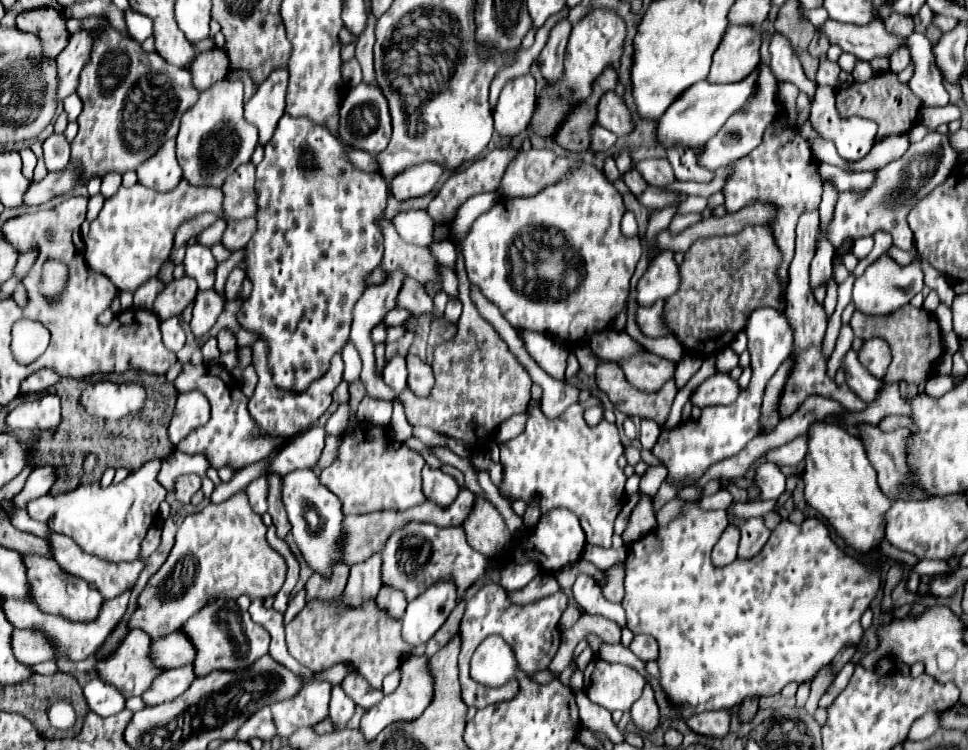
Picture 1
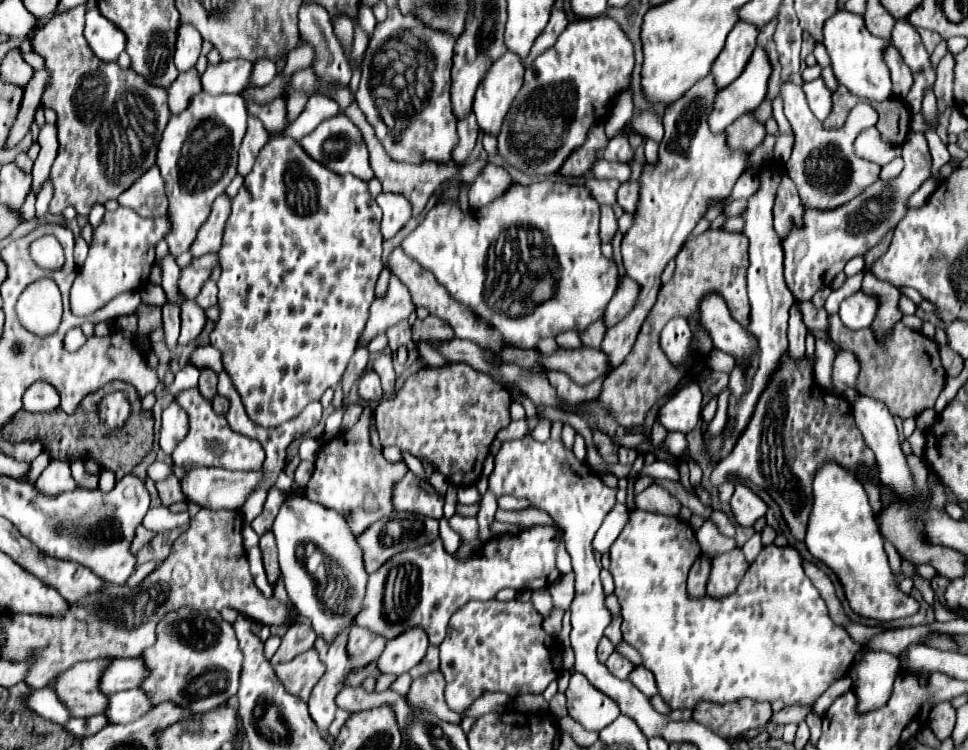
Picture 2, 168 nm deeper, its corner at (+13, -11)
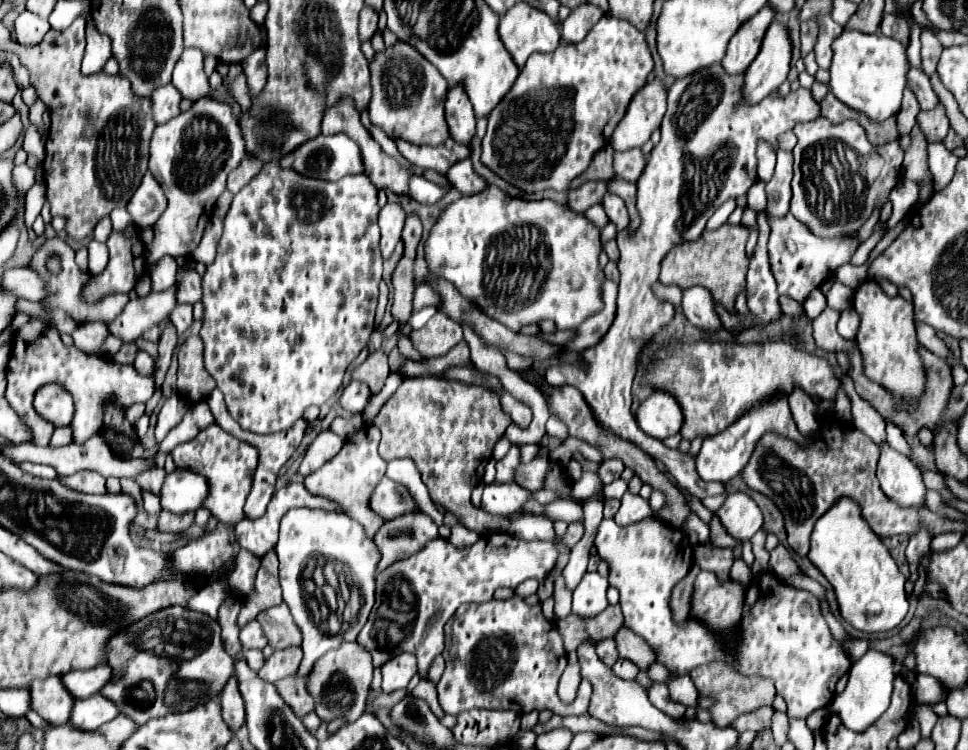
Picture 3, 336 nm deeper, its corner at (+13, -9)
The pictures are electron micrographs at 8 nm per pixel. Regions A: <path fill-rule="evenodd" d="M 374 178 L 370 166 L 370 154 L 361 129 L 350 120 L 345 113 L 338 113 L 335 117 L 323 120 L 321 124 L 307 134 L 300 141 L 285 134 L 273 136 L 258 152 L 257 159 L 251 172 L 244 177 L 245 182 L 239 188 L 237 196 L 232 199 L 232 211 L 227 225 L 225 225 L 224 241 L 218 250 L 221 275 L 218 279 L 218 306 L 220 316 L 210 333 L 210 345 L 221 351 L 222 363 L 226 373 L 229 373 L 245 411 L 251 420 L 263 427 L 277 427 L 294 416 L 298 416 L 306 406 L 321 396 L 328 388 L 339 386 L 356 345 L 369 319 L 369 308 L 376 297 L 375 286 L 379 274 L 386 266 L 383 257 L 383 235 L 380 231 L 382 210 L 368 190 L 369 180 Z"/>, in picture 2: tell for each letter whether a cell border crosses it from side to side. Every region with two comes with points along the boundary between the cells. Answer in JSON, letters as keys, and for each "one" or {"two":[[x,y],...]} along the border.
{"A":{"two":[[300,141],[301,146],[318,162],[333,171],[342,174],[352,173],[368,182]]}}

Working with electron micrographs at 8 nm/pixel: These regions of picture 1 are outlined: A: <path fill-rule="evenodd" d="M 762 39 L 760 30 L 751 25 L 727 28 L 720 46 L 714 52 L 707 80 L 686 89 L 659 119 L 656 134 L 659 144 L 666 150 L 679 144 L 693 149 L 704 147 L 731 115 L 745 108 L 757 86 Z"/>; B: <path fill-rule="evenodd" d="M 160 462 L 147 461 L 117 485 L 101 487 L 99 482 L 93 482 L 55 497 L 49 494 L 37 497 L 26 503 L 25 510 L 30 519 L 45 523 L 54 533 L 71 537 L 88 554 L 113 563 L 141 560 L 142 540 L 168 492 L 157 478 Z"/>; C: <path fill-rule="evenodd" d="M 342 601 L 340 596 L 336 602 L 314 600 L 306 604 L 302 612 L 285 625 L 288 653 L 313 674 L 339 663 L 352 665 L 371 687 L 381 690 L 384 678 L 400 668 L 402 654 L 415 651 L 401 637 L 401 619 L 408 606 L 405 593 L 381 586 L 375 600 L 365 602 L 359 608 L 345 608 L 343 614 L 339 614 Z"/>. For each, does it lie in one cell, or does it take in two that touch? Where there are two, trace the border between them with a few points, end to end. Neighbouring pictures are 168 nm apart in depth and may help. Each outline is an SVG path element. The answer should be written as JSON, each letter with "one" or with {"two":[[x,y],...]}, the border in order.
{"A":{"two":[[758,68],[755,67],[744,78],[736,82],[714,83],[706,80]]},"B":"one","C":{"two":[[375,600],[374,602],[379,608],[400,621]]}}

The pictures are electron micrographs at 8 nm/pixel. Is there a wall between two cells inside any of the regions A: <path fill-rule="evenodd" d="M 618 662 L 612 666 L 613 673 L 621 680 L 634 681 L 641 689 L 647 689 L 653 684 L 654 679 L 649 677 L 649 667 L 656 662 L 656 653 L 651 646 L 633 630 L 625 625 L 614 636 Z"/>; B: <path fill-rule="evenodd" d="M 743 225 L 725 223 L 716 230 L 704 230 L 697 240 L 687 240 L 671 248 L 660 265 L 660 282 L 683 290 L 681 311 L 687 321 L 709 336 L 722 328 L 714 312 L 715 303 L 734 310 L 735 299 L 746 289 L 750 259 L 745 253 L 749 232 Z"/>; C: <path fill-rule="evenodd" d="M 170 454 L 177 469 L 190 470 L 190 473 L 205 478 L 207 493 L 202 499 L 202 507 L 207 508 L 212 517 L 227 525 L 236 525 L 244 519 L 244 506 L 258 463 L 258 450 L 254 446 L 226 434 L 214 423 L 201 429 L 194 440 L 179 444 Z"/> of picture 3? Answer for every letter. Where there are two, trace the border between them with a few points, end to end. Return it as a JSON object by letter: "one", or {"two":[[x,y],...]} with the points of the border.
{"A":{"two":[[619,657],[629,660],[637,668],[634,681]]},"B":{"two":[[682,289],[693,285],[702,285],[716,302]]},"C":"one"}

